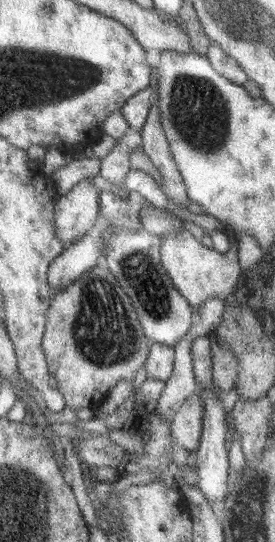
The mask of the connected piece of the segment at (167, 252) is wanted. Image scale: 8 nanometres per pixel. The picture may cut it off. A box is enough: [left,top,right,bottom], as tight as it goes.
[161,228,242,309]

